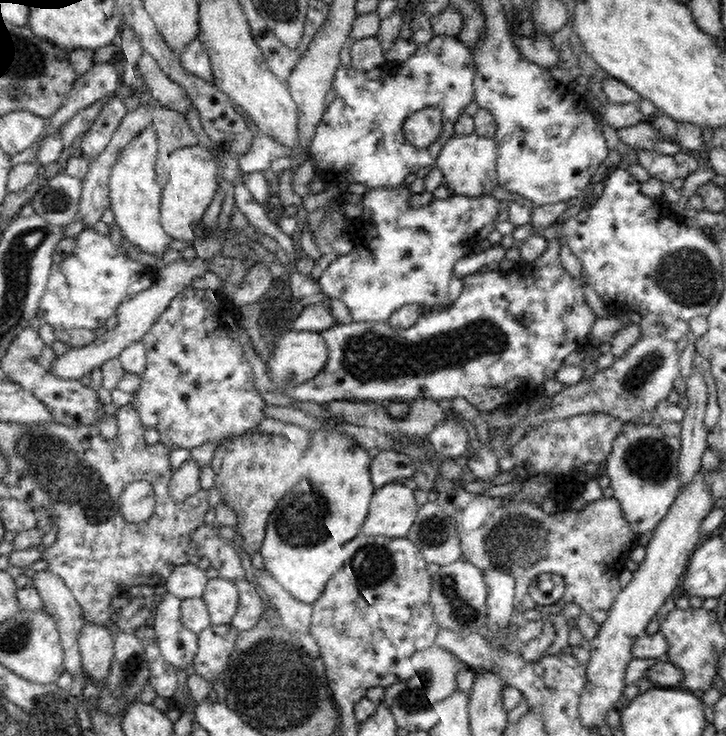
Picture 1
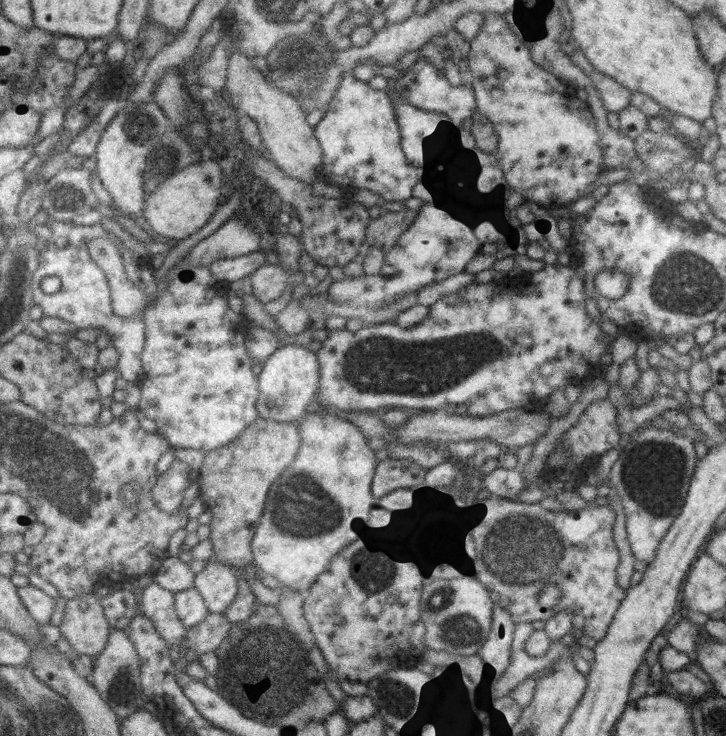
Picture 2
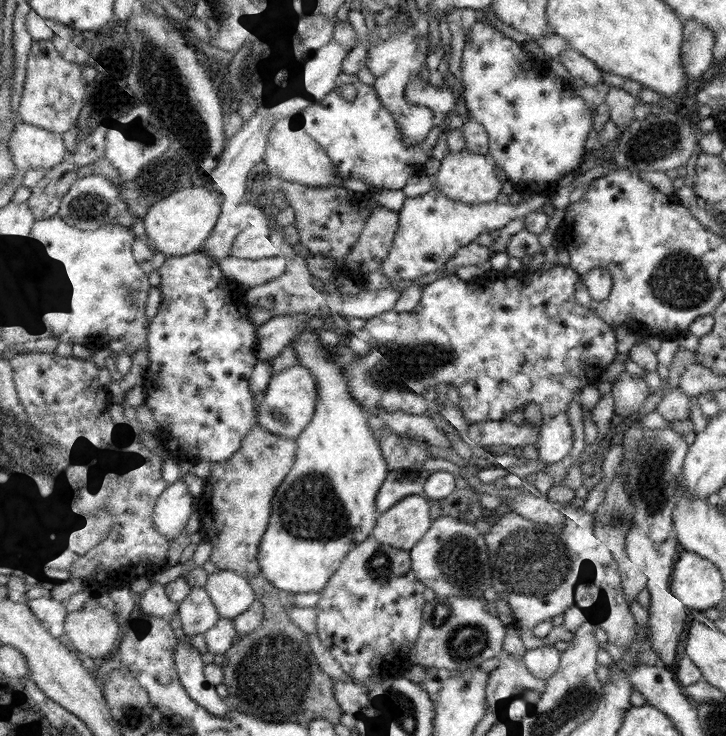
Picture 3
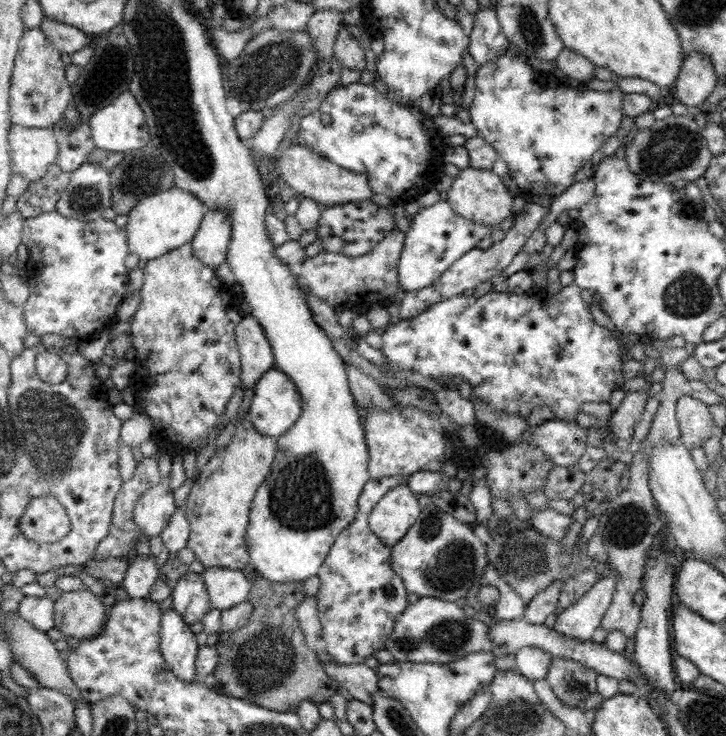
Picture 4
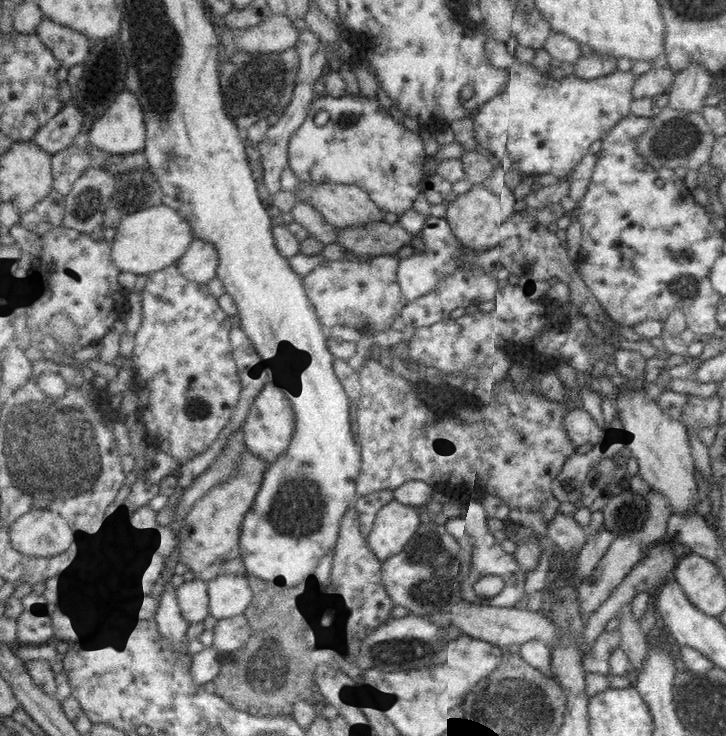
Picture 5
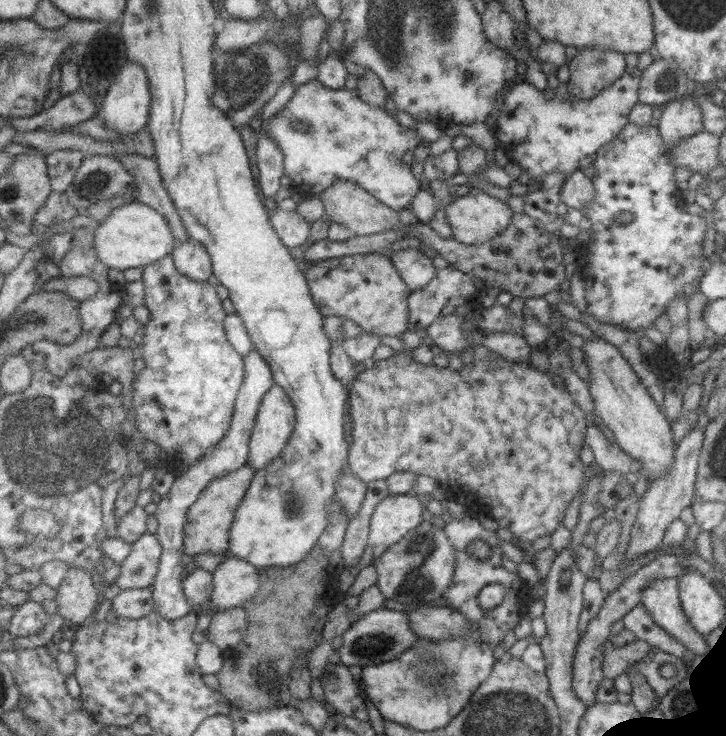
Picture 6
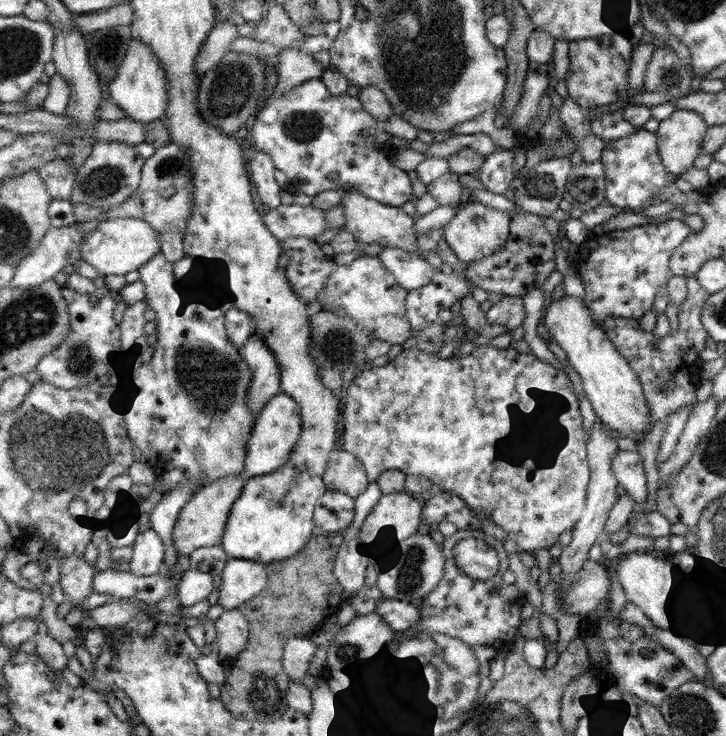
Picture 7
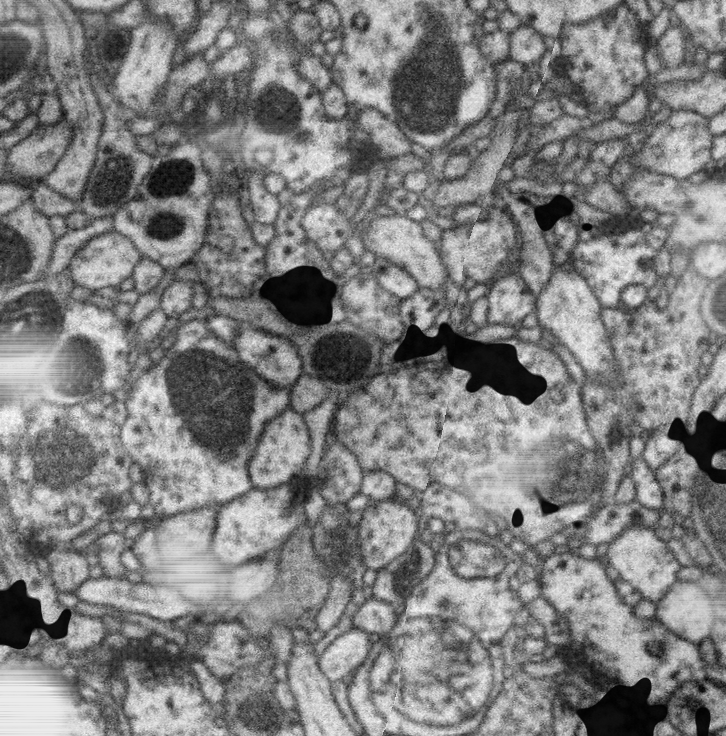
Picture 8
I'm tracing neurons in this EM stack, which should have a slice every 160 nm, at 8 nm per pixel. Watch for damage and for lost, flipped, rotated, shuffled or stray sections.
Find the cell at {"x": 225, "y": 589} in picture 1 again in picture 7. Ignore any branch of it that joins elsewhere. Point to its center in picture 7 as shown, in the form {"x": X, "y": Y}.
{"x": 242, "y": 580}

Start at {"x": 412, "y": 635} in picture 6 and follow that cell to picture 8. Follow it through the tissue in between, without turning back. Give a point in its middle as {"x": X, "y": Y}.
{"x": 346, "y": 655}

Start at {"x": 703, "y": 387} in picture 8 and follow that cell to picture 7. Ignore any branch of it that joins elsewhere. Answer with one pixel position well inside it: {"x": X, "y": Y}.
{"x": 702, "y": 415}

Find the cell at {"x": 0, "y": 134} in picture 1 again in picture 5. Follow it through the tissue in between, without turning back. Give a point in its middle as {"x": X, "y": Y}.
{"x": 25, "y": 175}

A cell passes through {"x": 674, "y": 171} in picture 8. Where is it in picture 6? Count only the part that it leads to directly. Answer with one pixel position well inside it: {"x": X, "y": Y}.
{"x": 679, "y": 119}

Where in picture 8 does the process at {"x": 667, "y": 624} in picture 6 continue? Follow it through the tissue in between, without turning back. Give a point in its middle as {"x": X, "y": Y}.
{"x": 639, "y": 557}

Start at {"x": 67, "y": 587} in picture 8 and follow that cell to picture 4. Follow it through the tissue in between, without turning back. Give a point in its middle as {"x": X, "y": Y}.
{"x": 80, "y": 615}

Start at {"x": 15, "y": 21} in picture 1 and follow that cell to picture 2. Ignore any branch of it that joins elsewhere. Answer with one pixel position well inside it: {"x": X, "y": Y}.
{"x": 17, "y": 5}

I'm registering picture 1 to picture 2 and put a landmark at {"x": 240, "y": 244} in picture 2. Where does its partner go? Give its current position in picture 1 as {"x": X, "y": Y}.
{"x": 237, "y": 236}

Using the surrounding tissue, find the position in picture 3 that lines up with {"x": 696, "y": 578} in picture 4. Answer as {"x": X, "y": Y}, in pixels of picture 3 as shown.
{"x": 687, "y": 570}

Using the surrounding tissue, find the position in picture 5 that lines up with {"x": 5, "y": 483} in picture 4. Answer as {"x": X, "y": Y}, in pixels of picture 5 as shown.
{"x": 4, "y": 493}

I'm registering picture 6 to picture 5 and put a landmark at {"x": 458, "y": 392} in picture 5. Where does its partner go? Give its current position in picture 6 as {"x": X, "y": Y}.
{"x": 459, "y": 382}

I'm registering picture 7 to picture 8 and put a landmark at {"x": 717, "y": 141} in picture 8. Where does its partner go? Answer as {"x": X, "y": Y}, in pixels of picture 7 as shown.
{"x": 715, "y": 149}

